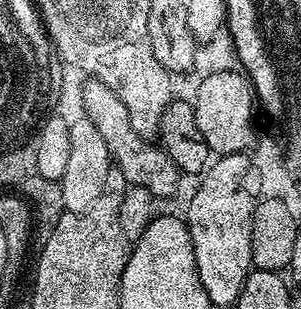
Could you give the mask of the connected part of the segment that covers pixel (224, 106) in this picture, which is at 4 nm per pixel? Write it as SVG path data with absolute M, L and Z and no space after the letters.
M236 70L210 71L209 76L201 80L197 88L197 97L191 103L195 110L195 122L199 122L199 131L207 141L207 146L217 156L230 156L236 152L252 149L255 143L253 136L253 108L255 110L255 93L248 76L244 71Z

